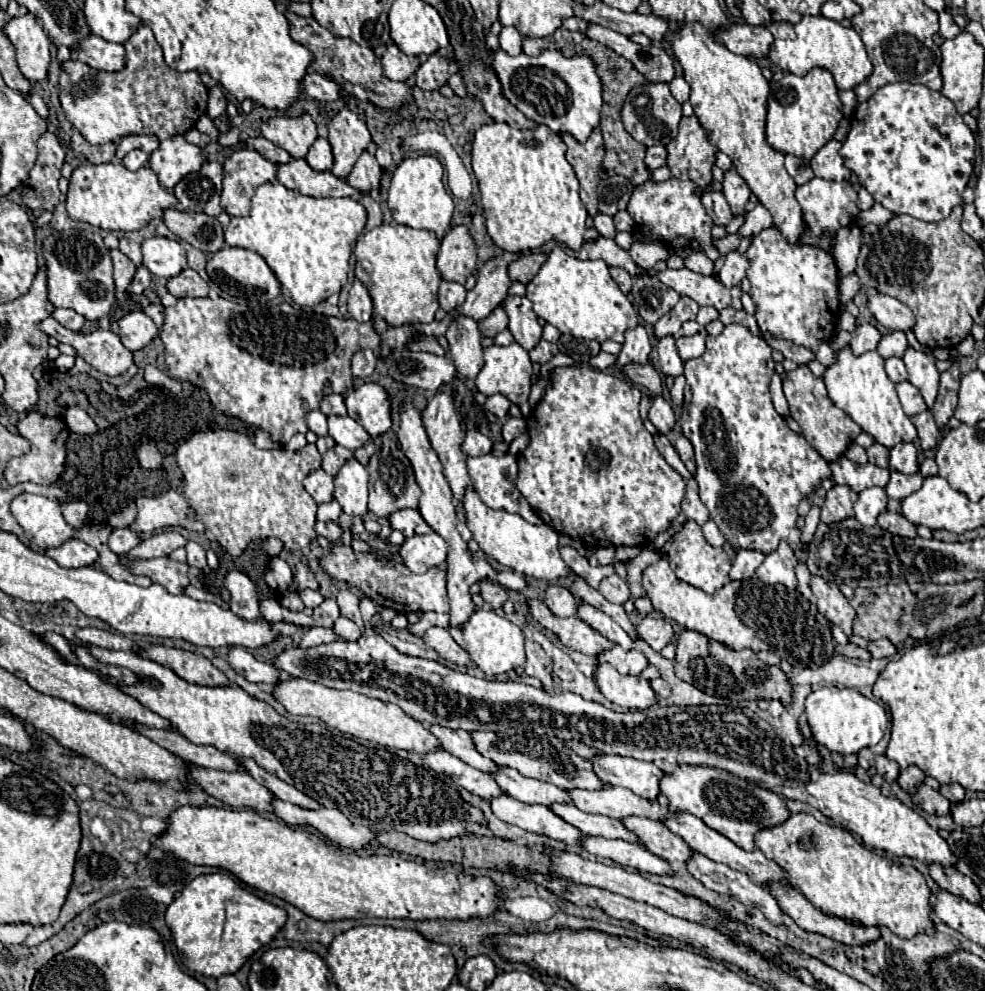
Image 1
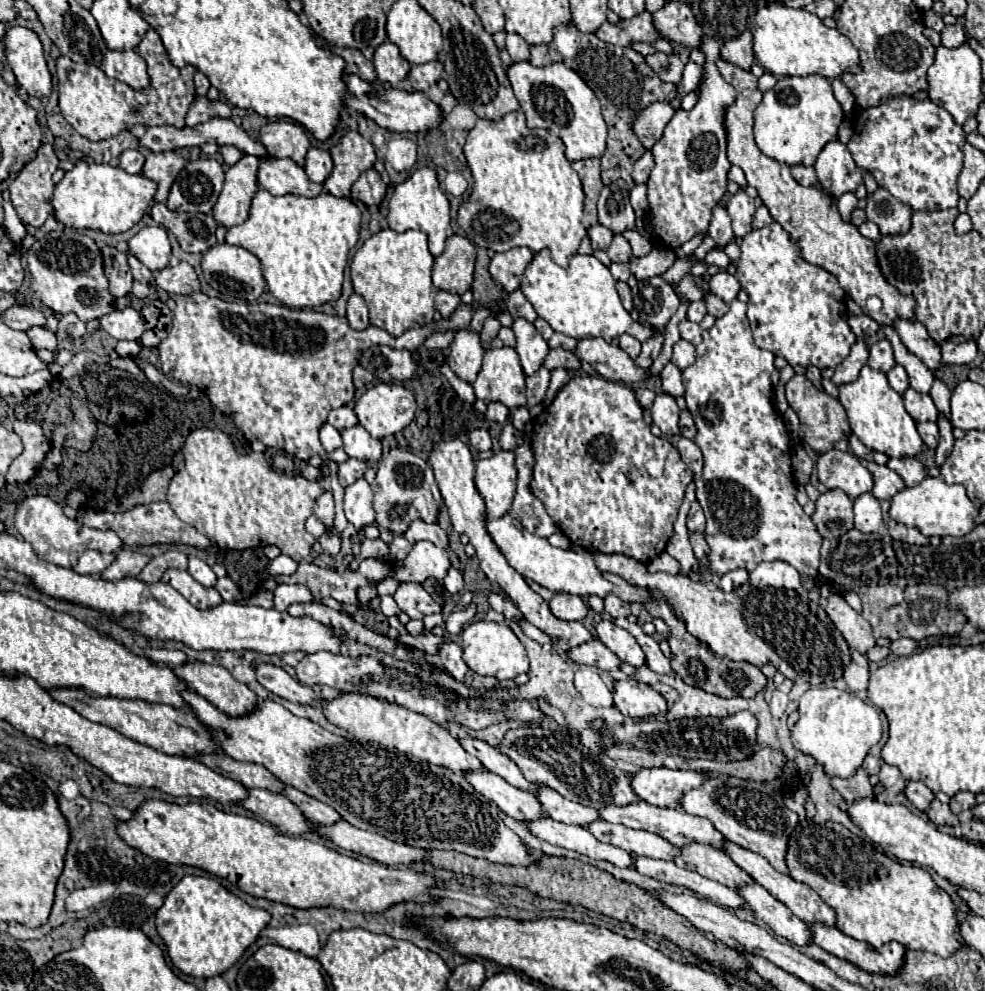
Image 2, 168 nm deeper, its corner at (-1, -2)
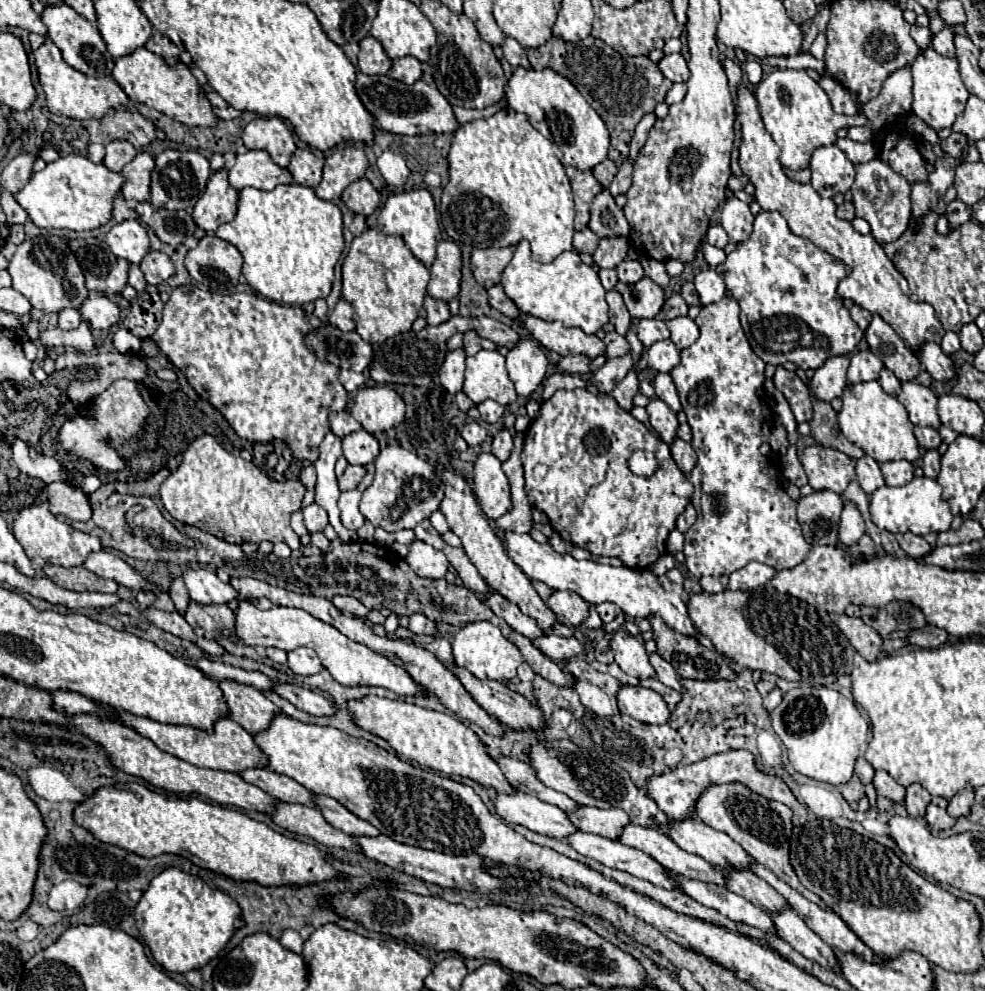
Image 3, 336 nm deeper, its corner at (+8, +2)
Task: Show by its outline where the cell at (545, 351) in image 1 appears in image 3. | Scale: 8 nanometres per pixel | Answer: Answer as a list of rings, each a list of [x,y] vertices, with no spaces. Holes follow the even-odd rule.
[[[567,355],[567,357],[563,357],[561,361],[559,361],[559,371],[563,371],[563,373],[571,373],[571,375],[587,375],[587,373],[591,373],[591,359],[589,357],[585,357],[585,355]]]

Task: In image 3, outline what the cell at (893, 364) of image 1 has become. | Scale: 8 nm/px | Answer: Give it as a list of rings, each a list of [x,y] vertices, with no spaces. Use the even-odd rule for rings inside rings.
[[[883,369],[883,371],[881,371],[879,383],[881,383],[883,391],[889,393],[889,395],[893,395],[893,397],[897,397],[899,391],[901,391],[901,381],[899,381],[899,379],[889,371],[889,369]]]

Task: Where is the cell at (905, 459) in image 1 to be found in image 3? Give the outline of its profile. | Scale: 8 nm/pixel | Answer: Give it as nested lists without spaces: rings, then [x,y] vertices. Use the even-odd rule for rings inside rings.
[[[889,461],[881,465],[881,473],[885,477],[885,485],[901,487],[913,479],[913,465],[907,461]]]

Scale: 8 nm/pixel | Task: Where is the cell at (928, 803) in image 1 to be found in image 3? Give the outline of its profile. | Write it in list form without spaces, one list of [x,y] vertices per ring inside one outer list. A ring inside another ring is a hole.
[[[933,803],[927,807],[925,821],[929,823],[931,829],[951,829],[955,825],[955,819],[945,809],[941,809],[941,807],[933,805]]]

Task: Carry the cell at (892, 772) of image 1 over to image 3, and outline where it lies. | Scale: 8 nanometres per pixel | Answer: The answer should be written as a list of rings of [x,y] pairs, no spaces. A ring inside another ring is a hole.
[[[877,771],[873,785],[877,789],[879,797],[891,799],[893,803],[903,803],[905,801],[905,789],[887,773],[887,771]]]

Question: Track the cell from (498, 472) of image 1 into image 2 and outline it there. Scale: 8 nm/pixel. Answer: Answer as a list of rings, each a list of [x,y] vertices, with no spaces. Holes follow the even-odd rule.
[[[498,451],[490,459],[476,459],[474,483],[486,503],[488,517],[500,517],[512,509],[516,495],[514,451]]]

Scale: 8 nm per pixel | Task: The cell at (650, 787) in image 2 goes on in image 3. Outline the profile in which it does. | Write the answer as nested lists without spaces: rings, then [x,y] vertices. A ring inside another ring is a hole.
[[[729,749],[729,751],[723,751],[723,753],[715,753],[715,755],[711,755],[703,761],[677,767],[673,771],[665,773],[665,775],[649,779],[645,791],[659,805],[659,809],[665,811],[673,821],[683,821],[683,819],[689,819],[695,813],[695,803],[709,785],[723,785],[723,783],[741,783],[741,785],[745,785],[747,789],[751,789],[753,793],[757,793],[765,799],[779,801],[779,803],[787,805],[793,811],[793,823],[795,825],[803,825],[807,821],[807,807],[803,807],[795,799],[795,795],[789,791],[789,787],[779,777],[759,773],[757,767],[755,767],[753,755],[745,749]]]

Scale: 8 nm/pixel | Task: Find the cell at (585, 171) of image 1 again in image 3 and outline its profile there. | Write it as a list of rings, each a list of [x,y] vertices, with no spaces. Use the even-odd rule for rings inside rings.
[[[565,167],[565,173],[571,181],[573,187],[573,199],[575,204],[575,220],[574,228],[581,231],[587,227],[589,223],[589,209],[591,209],[591,201],[595,199],[595,195],[599,195],[603,191],[601,183],[593,177],[591,171],[575,171],[573,167]]]

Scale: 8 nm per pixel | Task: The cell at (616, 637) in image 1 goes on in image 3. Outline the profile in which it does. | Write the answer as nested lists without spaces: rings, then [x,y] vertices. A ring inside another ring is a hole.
[[[617,631],[611,641],[615,661],[617,665],[627,673],[637,679],[649,679],[655,677],[655,669],[649,663],[649,653],[645,651],[645,645],[629,635],[627,631]]]

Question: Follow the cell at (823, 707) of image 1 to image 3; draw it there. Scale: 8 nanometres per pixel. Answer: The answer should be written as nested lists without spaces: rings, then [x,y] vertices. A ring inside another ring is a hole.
[[[801,685],[801,687],[787,691],[783,695],[783,701],[771,711],[771,725],[773,725],[773,731],[781,737],[783,745],[787,747],[791,765],[801,775],[811,777],[821,783],[829,783],[829,785],[843,785],[851,779],[855,759],[859,757],[861,745],[865,743],[867,733],[869,733],[869,725],[865,717],[861,715],[861,711],[855,707],[855,703],[843,697],[839,691],[827,689],[823,685],[815,685],[815,687]]]

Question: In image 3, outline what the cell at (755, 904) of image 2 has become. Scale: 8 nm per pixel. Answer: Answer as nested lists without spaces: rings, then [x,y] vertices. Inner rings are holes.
[[[793,909],[779,911],[779,915],[771,915],[771,917],[777,927],[777,935],[783,941],[787,941],[795,951],[819,963],[823,969],[831,969],[837,973],[841,971],[835,951],[815,931],[811,931]]]

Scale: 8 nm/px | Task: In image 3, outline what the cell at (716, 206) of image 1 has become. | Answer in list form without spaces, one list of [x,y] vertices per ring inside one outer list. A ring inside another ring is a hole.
[[[711,225],[705,239],[707,239],[709,245],[715,245],[715,247],[725,247],[729,243],[727,233],[725,233],[725,229],[721,225]]]

